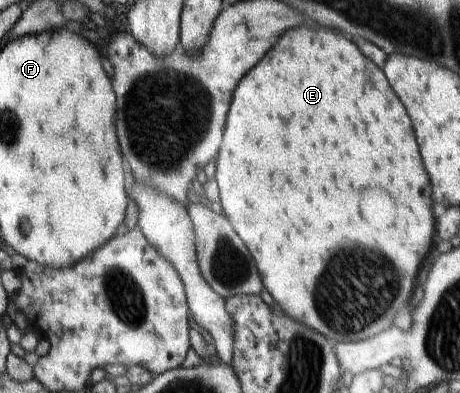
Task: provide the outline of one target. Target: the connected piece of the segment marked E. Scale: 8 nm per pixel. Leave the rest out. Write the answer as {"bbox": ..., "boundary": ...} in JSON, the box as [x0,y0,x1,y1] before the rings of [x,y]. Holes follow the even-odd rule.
{"bbox":[213,24,437,341],"boundary":[[[314,24],[288,29],[276,41],[276,45],[242,77],[238,87],[234,90],[224,126],[224,139],[222,139],[220,151],[216,154],[216,167],[213,169],[214,178],[219,187],[223,213],[230,219],[234,231],[254,258],[262,286],[290,319],[306,323],[308,327],[320,331],[322,335],[334,341],[360,341],[360,339],[368,339],[388,329],[392,325],[392,319],[410,305],[412,287],[414,287],[412,283],[416,280],[424,259],[427,259],[437,242],[436,221],[434,221],[434,209],[432,209],[435,203],[432,199],[430,175],[424,171],[425,165],[422,165],[406,109],[400,103],[400,99],[394,95],[386,79],[380,67],[362,55],[362,51],[352,40],[346,39],[336,30],[331,31],[330,28]],[[368,187],[382,187],[392,197],[392,203],[396,207],[392,223],[388,223],[384,229],[374,229],[372,225],[368,225],[362,213],[358,211],[360,195]],[[366,315],[370,323],[370,333],[364,333]]]}

